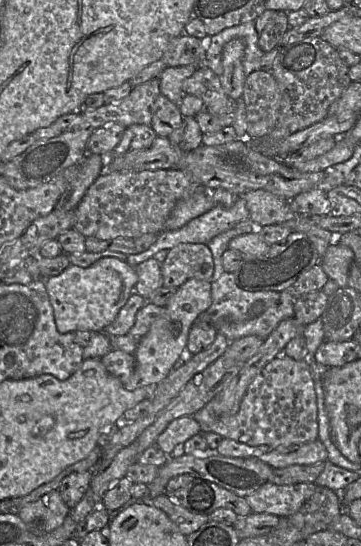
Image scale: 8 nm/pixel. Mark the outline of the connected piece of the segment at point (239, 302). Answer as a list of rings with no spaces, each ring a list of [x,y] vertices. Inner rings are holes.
[[[251,221],[241,222],[234,228],[215,236],[206,244],[211,251],[214,263],[211,279],[211,303],[206,311],[200,314],[198,321],[206,321],[212,324],[217,332],[226,336],[228,342],[250,335],[257,336],[264,341],[281,321],[294,316],[293,306],[298,296],[295,296],[292,291],[250,292],[242,290],[236,285],[233,272],[225,271],[222,265],[222,254],[228,249],[230,240],[239,235],[250,233],[253,230],[256,230],[256,227]],[[262,304],[266,306],[266,309],[255,315],[255,310]]]

